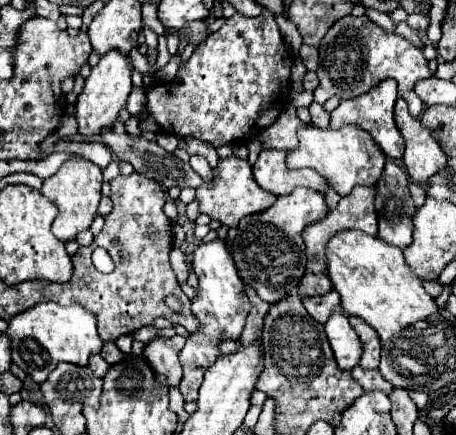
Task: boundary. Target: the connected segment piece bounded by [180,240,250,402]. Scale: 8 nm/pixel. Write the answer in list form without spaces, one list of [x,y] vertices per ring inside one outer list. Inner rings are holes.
[[[222,240],[200,244],[194,252],[192,266],[194,266],[194,274],[198,276],[198,288],[196,288],[196,296],[192,298],[190,310],[196,316],[196,320],[200,322],[200,326],[194,334],[190,334],[188,342],[180,350],[180,362],[184,368],[180,392],[186,402],[196,402],[198,388],[202,384],[206,368],[212,366],[212,362],[220,356],[220,348],[218,348],[220,342],[238,340],[244,330],[246,316],[250,312],[250,300],[244,292],[244,284],[242,284],[240,276],[236,274],[234,260]]]

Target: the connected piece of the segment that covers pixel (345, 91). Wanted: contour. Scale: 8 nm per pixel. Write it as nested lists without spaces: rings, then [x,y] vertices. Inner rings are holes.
[[[344,16],[326,32],[326,36],[318,46],[318,52],[320,52],[320,60],[318,60],[316,76],[320,84],[314,90],[314,100],[318,104],[324,104],[332,96],[338,96],[340,100],[362,96],[382,80],[392,78],[398,82],[398,96],[408,102],[408,110],[412,118],[418,118],[422,114],[424,104],[416,96],[414,84],[418,80],[430,78],[430,70],[422,50],[416,48],[406,38],[380,30],[374,22],[368,20],[368,16],[360,16],[360,18]]]

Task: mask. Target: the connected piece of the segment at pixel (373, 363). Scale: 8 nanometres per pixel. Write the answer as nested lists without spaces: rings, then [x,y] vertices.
[[[350,316],[348,320],[352,322],[352,328],[356,330],[356,334],[360,336],[360,340],[364,344],[364,354],[362,354],[360,366],[364,370],[378,368],[378,362],[380,362],[380,338],[378,338],[376,330],[358,316]]]

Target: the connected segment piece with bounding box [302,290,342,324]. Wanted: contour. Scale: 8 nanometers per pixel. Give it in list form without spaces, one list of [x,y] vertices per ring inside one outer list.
[[[330,290],[328,294],[316,296],[316,298],[302,298],[302,302],[304,302],[304,308],[308,310],[308,314],[312,318],[316,318],[316,322],[320,322],[320,324],[328,322],[332,310],[342,310],[340,296],[336,290]]]

